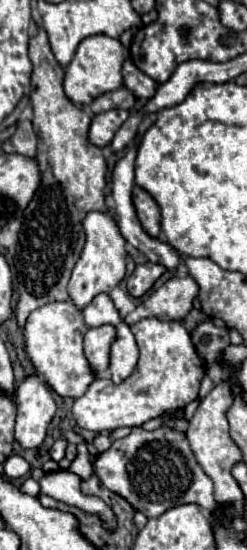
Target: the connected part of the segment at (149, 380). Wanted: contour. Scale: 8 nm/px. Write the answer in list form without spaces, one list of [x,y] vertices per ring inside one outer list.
[[[146,318],[146,320],[140,320],[138,324],[130,326],[130,330],[138,340],[138,350],[140,350],[140,358],[138,358],[134,372],[120,384],[114,384],[110,378],[96,378],[88,386],[84,396],[74,400],[72,416],[80,428],[86,428],[92,432],[110,432],[120,426],[128,426],[128,428],[142,426],[144,422],[148,422],[168,410],[184,408],[188,402],[192,402],[198,396],[198,388],[200,388],[202,376],[204,376],[204,364],[202,364],[200,356],[196,354],[190,334],[182,326],[182,322],[162,322],[158,318]]]

